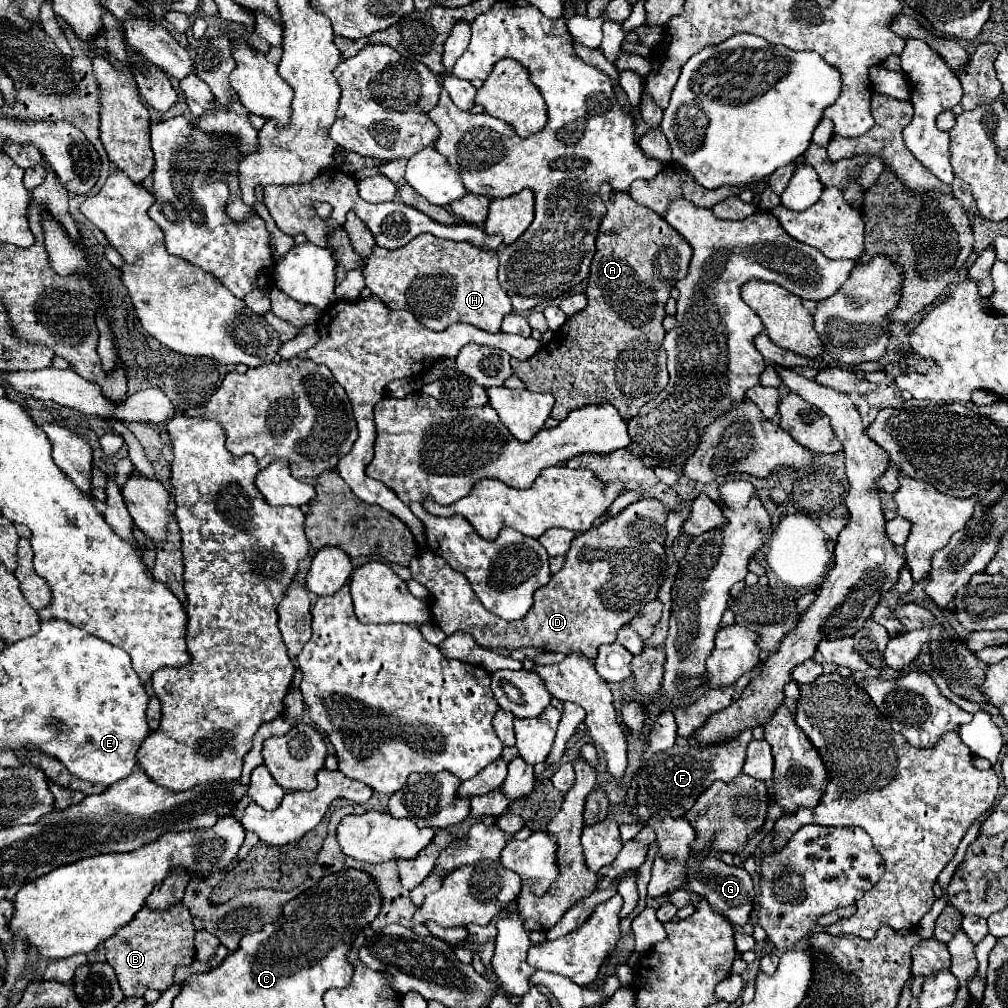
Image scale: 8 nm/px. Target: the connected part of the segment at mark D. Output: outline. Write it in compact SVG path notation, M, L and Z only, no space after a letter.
M640 499L628 505L622 513L608 519L606 523L592 527L590 531L578 535L568 553L562 569L554 573L548 585L540 587L534 595L532 609L524 619L518 621L504 621L492 615L472 591L468 579L454 571L440 555L424 551L416 559L410 561L408 569L412 579L422 583L432 597L430 613L432 621L446 633L452 635L456 631L468 631L480 647L488 649L540 649L540 651L564 653L564 655L584 655L588 659L596 657L596 649L604 643L614 643L616 631L626 625L632 617L636 617L648 601L656 599L656 591L664 581L666 573L666 553L664 553L664 539L666 539L666 507L656 499Z

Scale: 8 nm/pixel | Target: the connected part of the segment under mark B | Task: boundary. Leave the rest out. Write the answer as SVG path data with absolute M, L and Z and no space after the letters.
M182 903L168 911L150 911L144 907L138 915L104 943L106 961L118 975L118 983L126 997L142 997L146 989L164 991L172 985L176 967L190 965L194 961L194 923Z

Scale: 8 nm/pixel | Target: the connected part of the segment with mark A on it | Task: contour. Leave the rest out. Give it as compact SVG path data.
M604 183L604 185L600 187L600 195L602 195L602 201L604 201L604 205L606 205L606 217L604 217L604 221L600 223L600 233L598 233L598 239L596 239L596 255L594 255L594 259L592 259L590 277L588 277L588 287L586 287L586 291L584 291L584 295L586 295L586 299L588 299L588 307L584 307L584 311L580 311L580 313L568 317L566 323L558 329L558 339L556 339L556 335L554 335L554 339L552 339L548 345L544 345L534 357L530 357L530 359L526 359L526 361L518 361L518 359L512 359L512 361L510 361L510 363L512 363L512 369L514 369L514 375L524 381L524 385L526 385L528 391L534 391L534 393L544 393L544 391L546 391L546 393L552 393L552 395L556 397L554 409L552 409L552 413L550 413L556 421L564 421L566 415L568 415L570 411L574 411L574 409L580 409L580 407L586 407L586 405L596 405L596 403L612 403L612 405L620 411L620 415L622 415L626 421L630 421L630 419L638 413L638 409L640 409L642 405L646 405L648 401L652 401L652 399L666 387L666 383L668 383L666 351L664 351L664 345L662 345L662 339L664 339L664 333L666 333L664 327L662 327L662 319L664 319L664 315L666 315L666 313L664 313L664 305L666 305L666 301L668 301L668 297L670 297L670 287L672 287L678 279L684 279L684 275L688 273L688 265L690 265L690 257L692 257L692 248L679 233L676 233L676 231L664 221L664 217L656 215L656 213L654 213L652 209L648 209L648 207L642 207L642 205L634 203L628 193L612 191L610 185Z

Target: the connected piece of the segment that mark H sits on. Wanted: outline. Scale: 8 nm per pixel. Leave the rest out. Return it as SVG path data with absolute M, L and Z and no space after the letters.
M418 235L408 245L400 249L382 249L374 247L372 255L366 259L364 279L366 287L384 301L390 309L406 309L432 331L444 331L452 323L470 323L488 333L498 333L504 315L512 311L508 295L502 291L498 283L498 255L490 249L474 247L470 243L456 243L448 239L438 239L434 235Z

